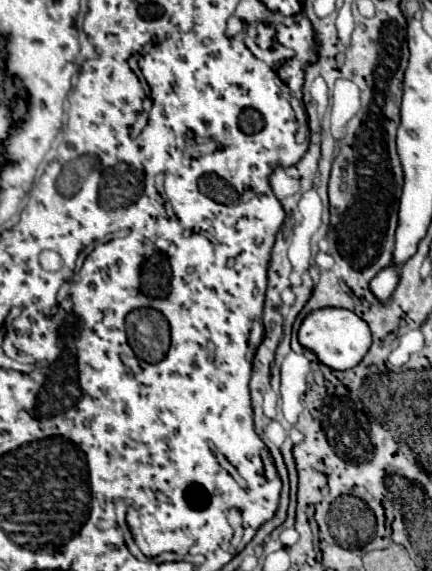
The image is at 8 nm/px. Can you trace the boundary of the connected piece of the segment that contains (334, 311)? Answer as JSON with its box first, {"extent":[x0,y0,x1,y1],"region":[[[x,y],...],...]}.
{"extent":[297,308,371,372],"region":[[[319,308],[309,312],[307,318],[301,322],[297,338],[299,338],[299,344],[305,350],[313,352],[321,364],[341,372],[357,366],[371,346],[371,330],[367,322],[347,308],[327,308],[327,310]]]}

